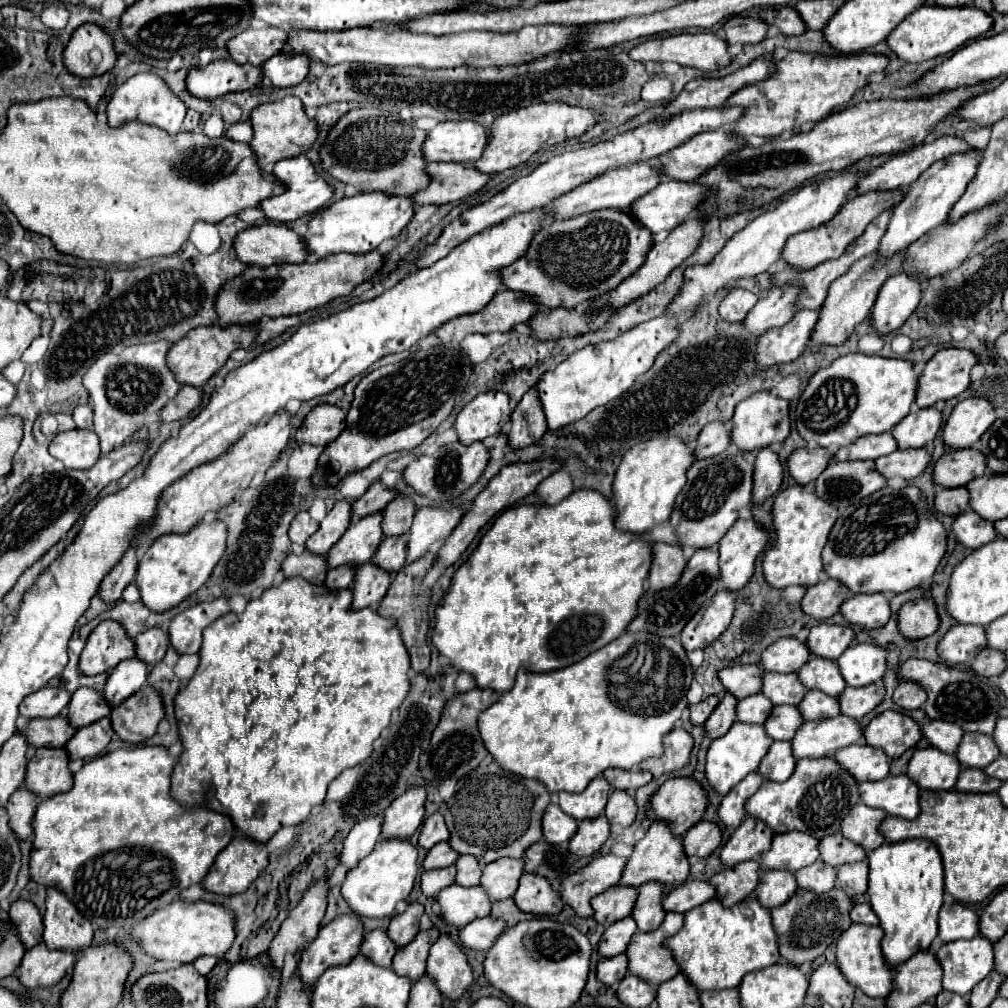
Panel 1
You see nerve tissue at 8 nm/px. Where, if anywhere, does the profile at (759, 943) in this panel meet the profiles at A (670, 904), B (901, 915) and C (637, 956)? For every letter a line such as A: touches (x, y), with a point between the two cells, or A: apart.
A: touches (699, 905)
B: apart
C: touches (668, 949)

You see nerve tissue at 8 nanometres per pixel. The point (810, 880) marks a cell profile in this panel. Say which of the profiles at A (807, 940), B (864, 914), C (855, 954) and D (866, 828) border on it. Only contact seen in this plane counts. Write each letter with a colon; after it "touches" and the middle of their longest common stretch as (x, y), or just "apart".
A: touches (814, 891)
B: apart
C: apart
D: apart

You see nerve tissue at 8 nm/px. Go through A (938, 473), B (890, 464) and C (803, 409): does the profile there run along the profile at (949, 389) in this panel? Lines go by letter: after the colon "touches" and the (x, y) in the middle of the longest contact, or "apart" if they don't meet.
A: apart
B: apart
C: touches (915, 391)

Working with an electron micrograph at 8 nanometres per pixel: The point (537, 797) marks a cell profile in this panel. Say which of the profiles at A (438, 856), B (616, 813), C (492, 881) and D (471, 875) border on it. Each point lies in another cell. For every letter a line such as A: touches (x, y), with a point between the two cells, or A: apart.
A: touches (452, 848)
B: apart
C: touches (502, 857)
D: touches (472, 855)

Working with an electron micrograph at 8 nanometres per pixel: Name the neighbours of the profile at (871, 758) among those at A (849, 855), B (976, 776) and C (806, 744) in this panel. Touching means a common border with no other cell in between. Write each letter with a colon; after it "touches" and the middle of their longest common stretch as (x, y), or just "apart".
A: apart
B: apart
C: touches (845, 746)

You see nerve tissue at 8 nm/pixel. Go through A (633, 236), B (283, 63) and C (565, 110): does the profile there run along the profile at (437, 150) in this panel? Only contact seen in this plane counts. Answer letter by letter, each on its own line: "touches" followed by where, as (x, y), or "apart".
A: apart
B: apart
C: touches (485, 148)

